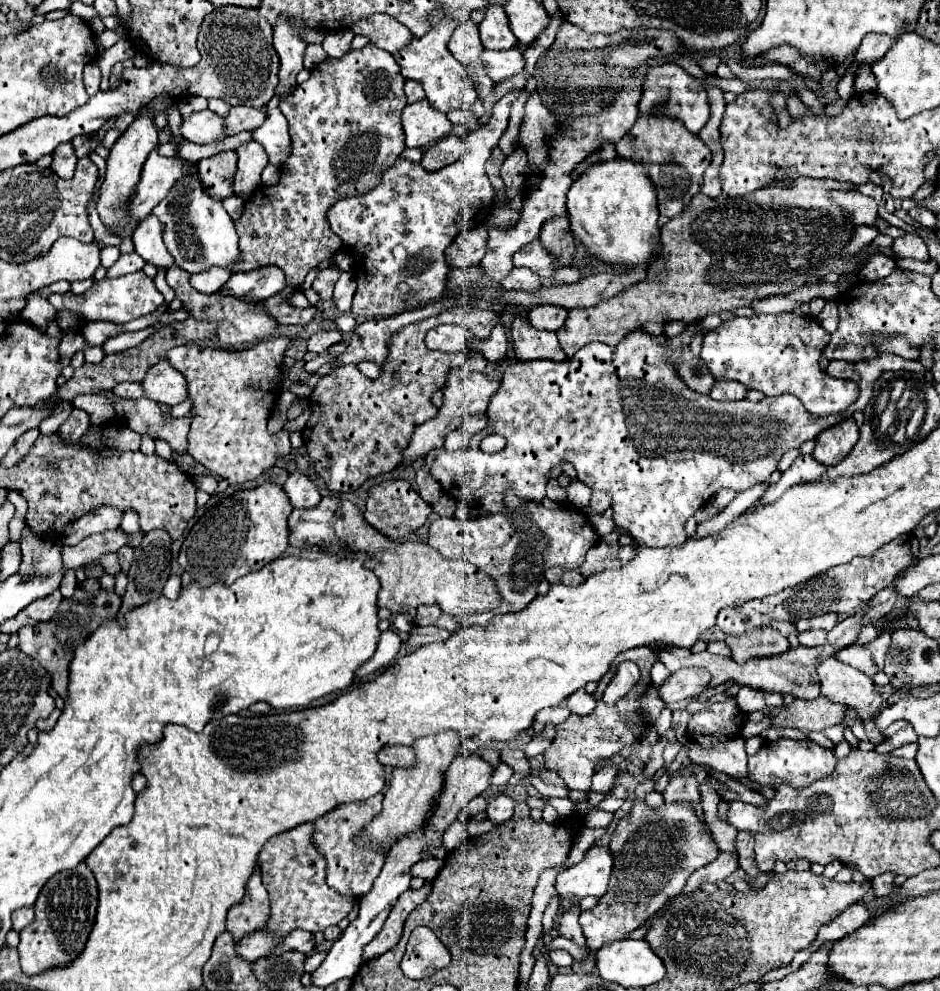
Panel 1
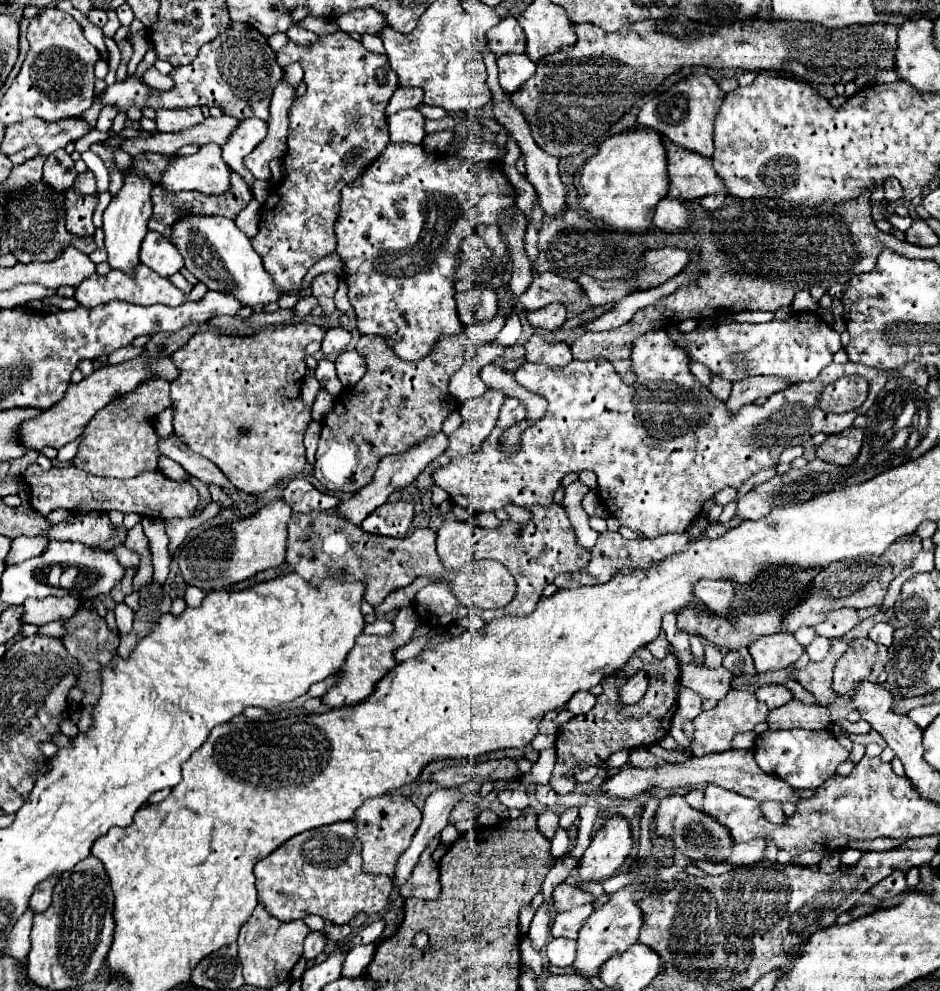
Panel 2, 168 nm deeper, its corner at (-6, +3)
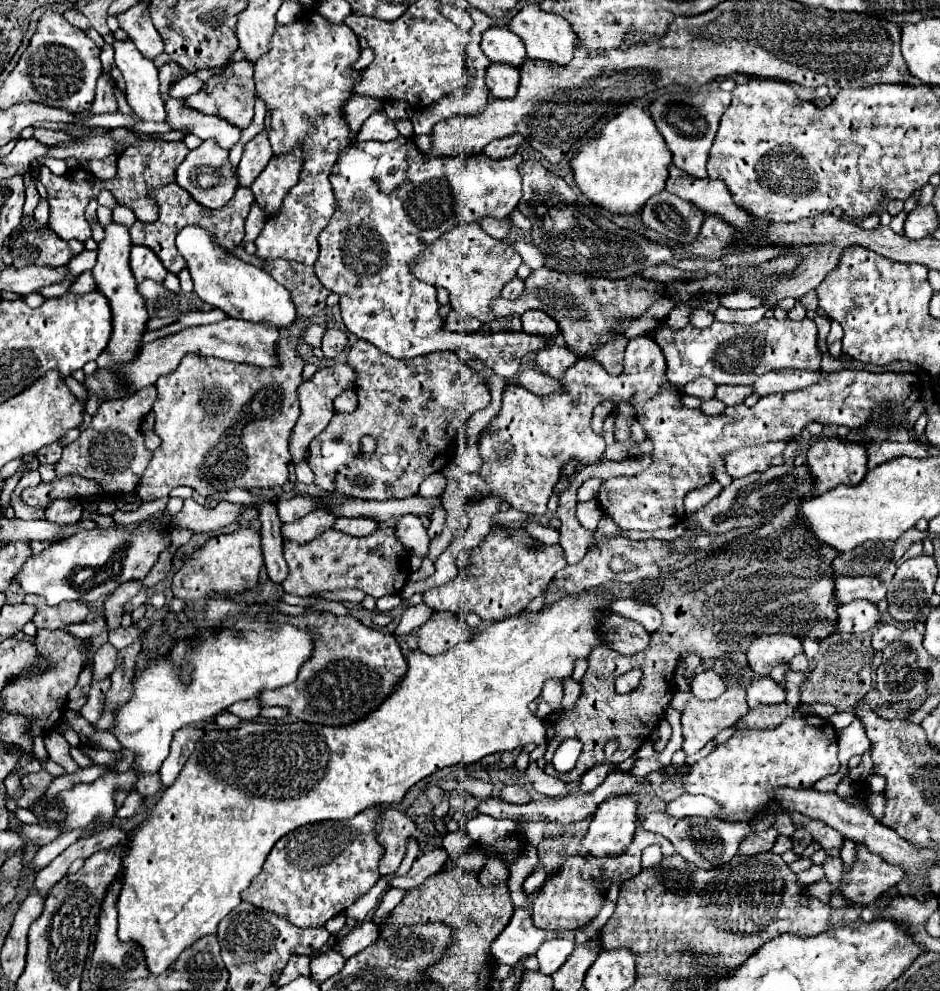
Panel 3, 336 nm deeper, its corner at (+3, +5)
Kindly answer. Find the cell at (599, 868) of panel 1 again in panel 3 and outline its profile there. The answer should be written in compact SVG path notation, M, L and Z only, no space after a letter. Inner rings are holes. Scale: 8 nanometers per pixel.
M638 796L606 800L594 812L590 828L582 838L582 852L592 856L618 856L626 852L636 832Z

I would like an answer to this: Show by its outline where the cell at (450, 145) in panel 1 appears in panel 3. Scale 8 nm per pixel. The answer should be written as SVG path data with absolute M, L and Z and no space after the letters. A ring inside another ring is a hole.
M512 134L512 136L498 138L498 140L490 142L490 144L486 144L482 152L484 152L486 156L490 156L490 158L498 160L498 158L506 158L506 156L516 154L516 152L518 152L518 148L520 148L520 144L522 144L522 136Z

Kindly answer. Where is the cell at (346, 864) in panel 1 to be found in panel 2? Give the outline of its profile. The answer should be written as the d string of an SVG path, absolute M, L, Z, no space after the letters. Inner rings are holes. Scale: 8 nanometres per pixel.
M385 794L381 798L369 798L357 812L355 812L355 824L357 824L357 836L363 844L363 870L371 874L395 874L395 862L399 860L399 854L411 844L411 838L415 836L415 830L419 828L421 812L419 808L401 794Z

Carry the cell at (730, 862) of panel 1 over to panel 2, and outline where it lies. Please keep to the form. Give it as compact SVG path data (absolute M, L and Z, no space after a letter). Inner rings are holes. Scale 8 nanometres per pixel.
M755 838L753 842L745 842L745 844L735 844L733 846L735 854L731 854L729 862L735 866L747 866L747 864L755 864L759 860L763 860L763 852L765 852L765 840L763 838Z

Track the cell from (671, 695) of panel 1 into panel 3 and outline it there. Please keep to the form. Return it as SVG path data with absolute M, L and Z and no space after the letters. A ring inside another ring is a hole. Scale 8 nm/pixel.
M706 670L694 676L690 688L692 694L700 700L716 700L726 690L726 684L714 670Z

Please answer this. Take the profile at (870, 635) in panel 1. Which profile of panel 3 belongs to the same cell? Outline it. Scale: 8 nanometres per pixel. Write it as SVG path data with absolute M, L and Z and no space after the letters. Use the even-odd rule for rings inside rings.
M880 624L876 628L876 632L872 634L872 648L874 650L882 650L886 644L890 644L890 640L898 638L900 628L894 624Z

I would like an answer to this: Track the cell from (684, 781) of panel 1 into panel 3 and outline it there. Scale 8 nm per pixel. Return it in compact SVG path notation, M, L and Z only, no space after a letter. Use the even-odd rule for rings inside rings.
M664 810L650 812L646 816L646 820L642 822L642 828L668 838L680 856L684 856L688 862L696 864L702 870L710 870L710 868L718 868L722 864L728 864L736 856L738 842L746 834L752 832L752 828L746 822L744 824L730 824L730 822L722 822L718 818L712 818L712 820L706 820L706 818L680 818L678 820L674 816L668 816Z

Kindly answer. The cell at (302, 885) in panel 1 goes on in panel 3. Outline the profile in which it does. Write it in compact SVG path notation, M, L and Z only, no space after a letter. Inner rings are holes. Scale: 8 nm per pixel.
M370 808L354 820L344 822L322 822L322 824L306 824L290 836L282 836L280 842L272 848L270 856L266 858L262 872L250 882L250 886L242 892L242 900L262 908L266 912L272 912L280 918L286 918L298 928L320 928L326 924L326 920L338 916L346 908L350 908L360 896L364 896L380 878L378 872L378 860L382 856L382 846L376 842L374 834L374 822L378 818L378 810Z

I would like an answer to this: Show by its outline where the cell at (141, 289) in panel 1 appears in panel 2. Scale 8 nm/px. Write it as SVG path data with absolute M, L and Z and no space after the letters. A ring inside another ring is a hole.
M139 264L135 268L135 276L127 276L117 270L115 278L115 290L117 300L125 300L139 306L151 306L151 304L167 304L167 306L179 306L189 300L199 300L207 294L205 284L197 284L191 294L181 294L179 288L175 288L167 278L161 278L151 268Z

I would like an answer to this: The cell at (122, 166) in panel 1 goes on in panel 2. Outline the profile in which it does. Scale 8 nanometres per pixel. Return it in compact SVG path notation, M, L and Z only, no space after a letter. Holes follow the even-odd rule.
M127 172L123 178L123 188L119 196L115 196L109 208L103 214L103 232L105 232L105 248L109 252L109 266L113 270L133 274L135 266L139 264L139 248L147 234L147 222L151 218L151 188L153 184L147 178L139 178L133 172Z

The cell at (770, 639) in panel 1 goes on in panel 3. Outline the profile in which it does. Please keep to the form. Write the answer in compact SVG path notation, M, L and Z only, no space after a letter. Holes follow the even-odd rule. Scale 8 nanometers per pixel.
M762 634L756 636L746 652L750 668L760 674L768 676L774 666L780 662L790 662L798 652L802 650L802 644L798 638L790 634Z

